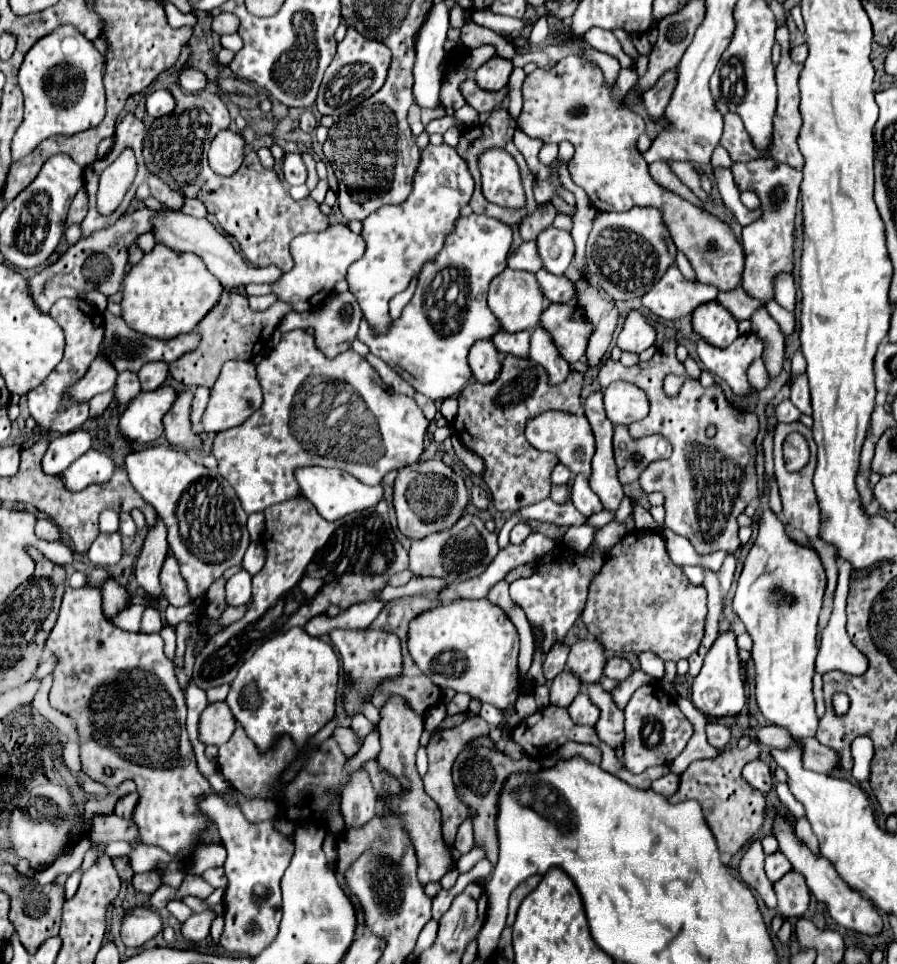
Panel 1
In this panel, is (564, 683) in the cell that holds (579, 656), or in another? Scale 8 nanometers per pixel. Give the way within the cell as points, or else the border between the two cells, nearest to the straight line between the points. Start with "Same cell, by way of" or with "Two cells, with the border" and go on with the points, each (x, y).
Two cells, with the border (566, 669), (568, 670), (568, 673), (574, 674), (579, 679), (580, 687), (584, 689)

